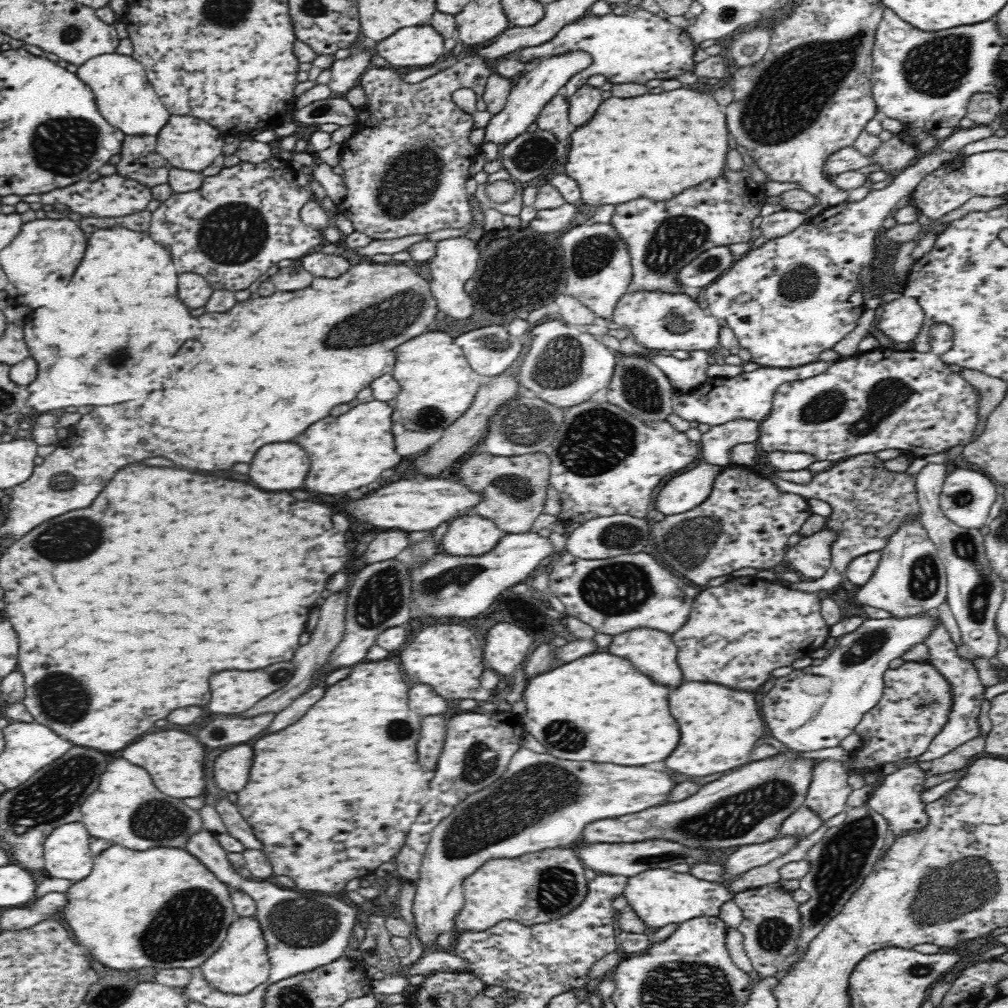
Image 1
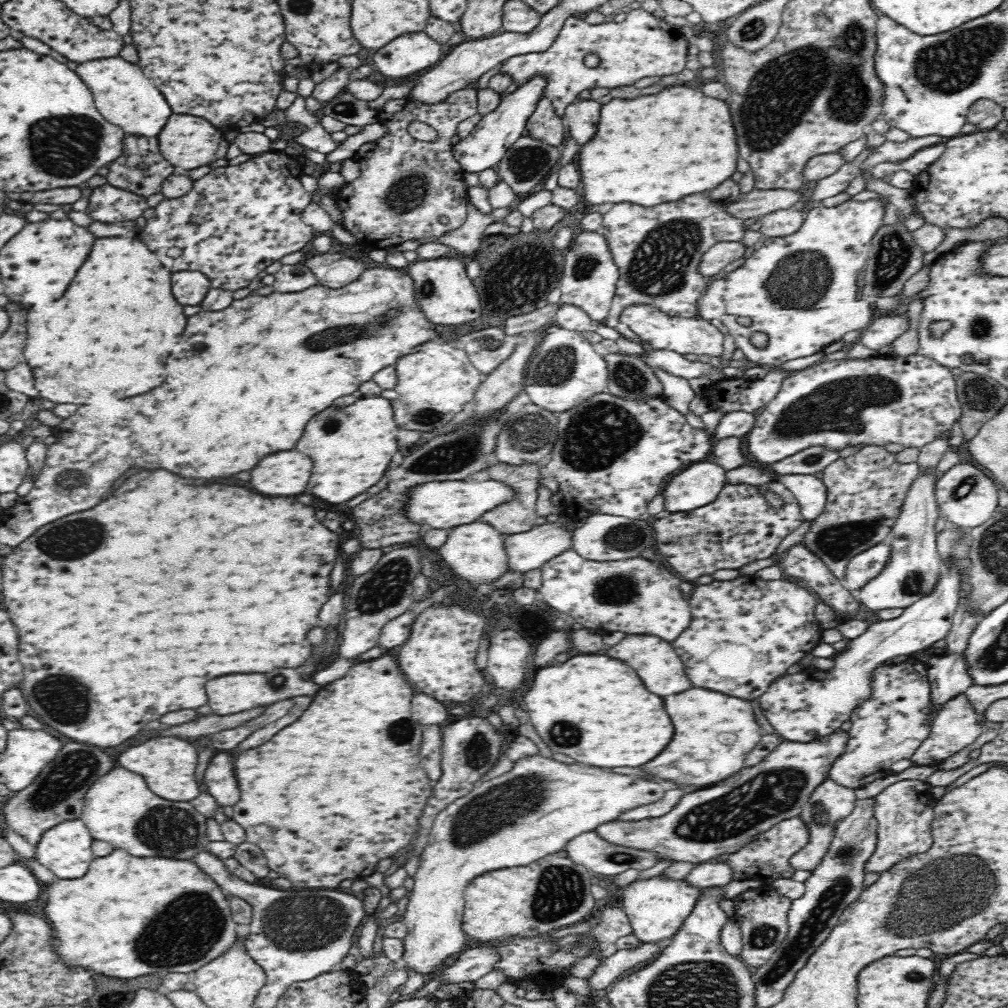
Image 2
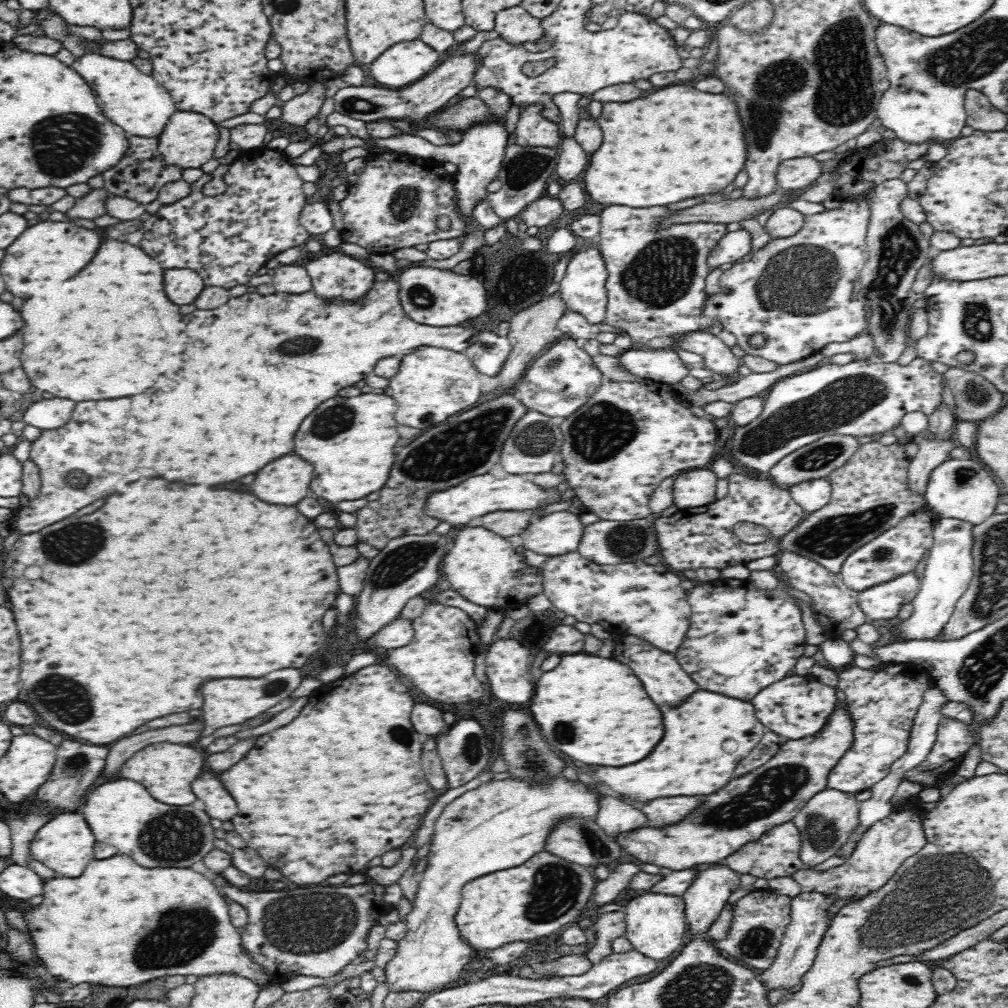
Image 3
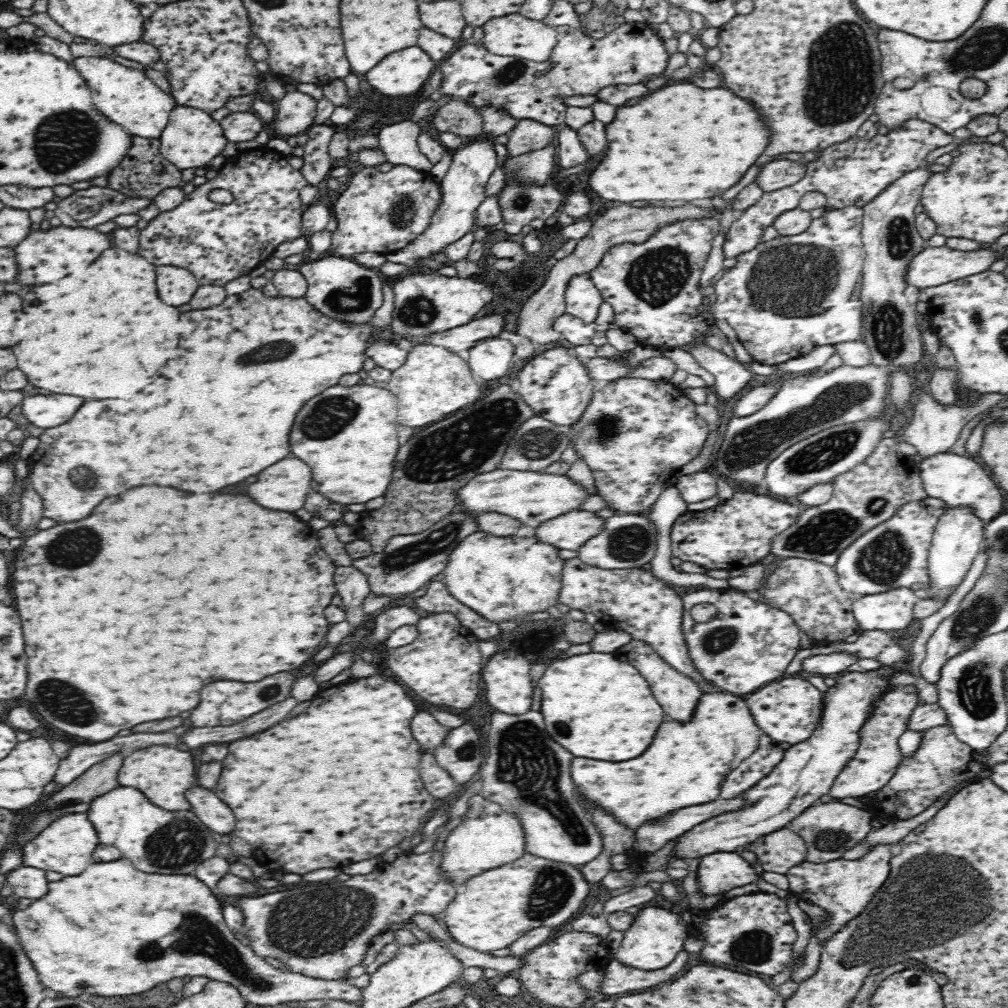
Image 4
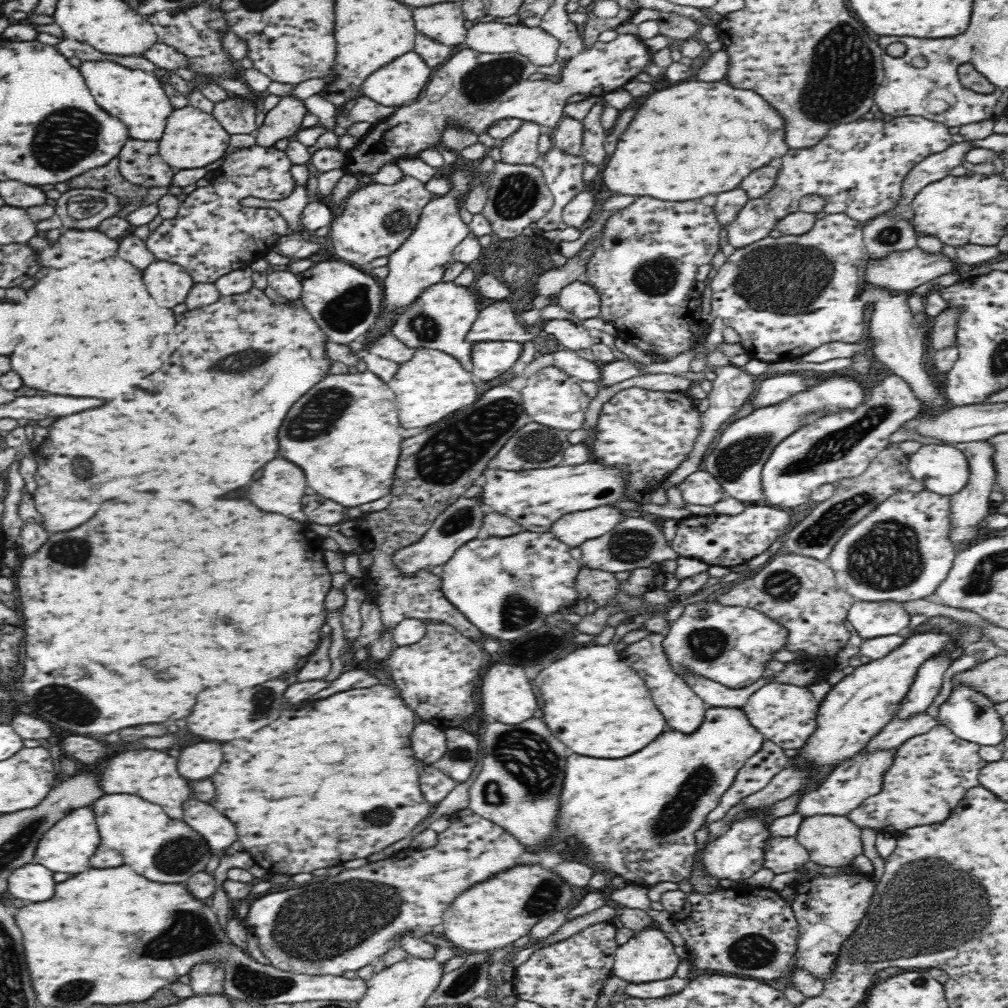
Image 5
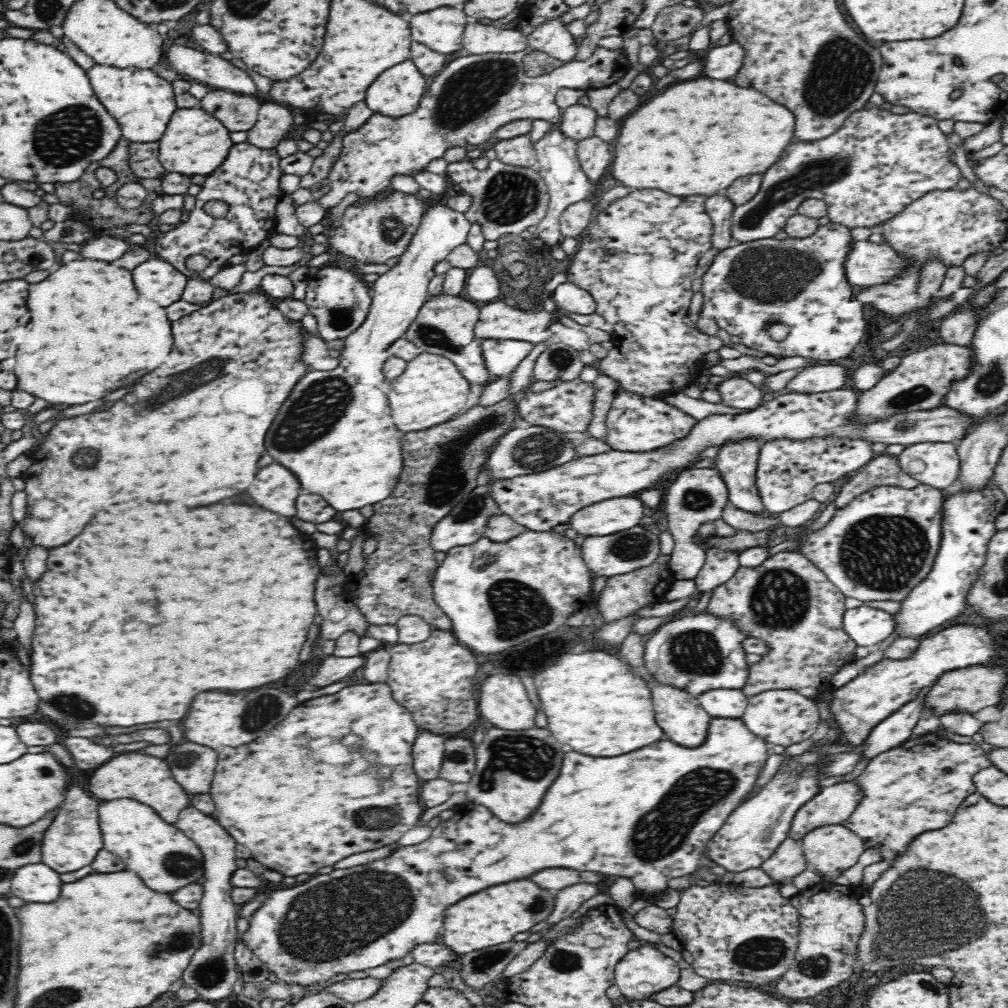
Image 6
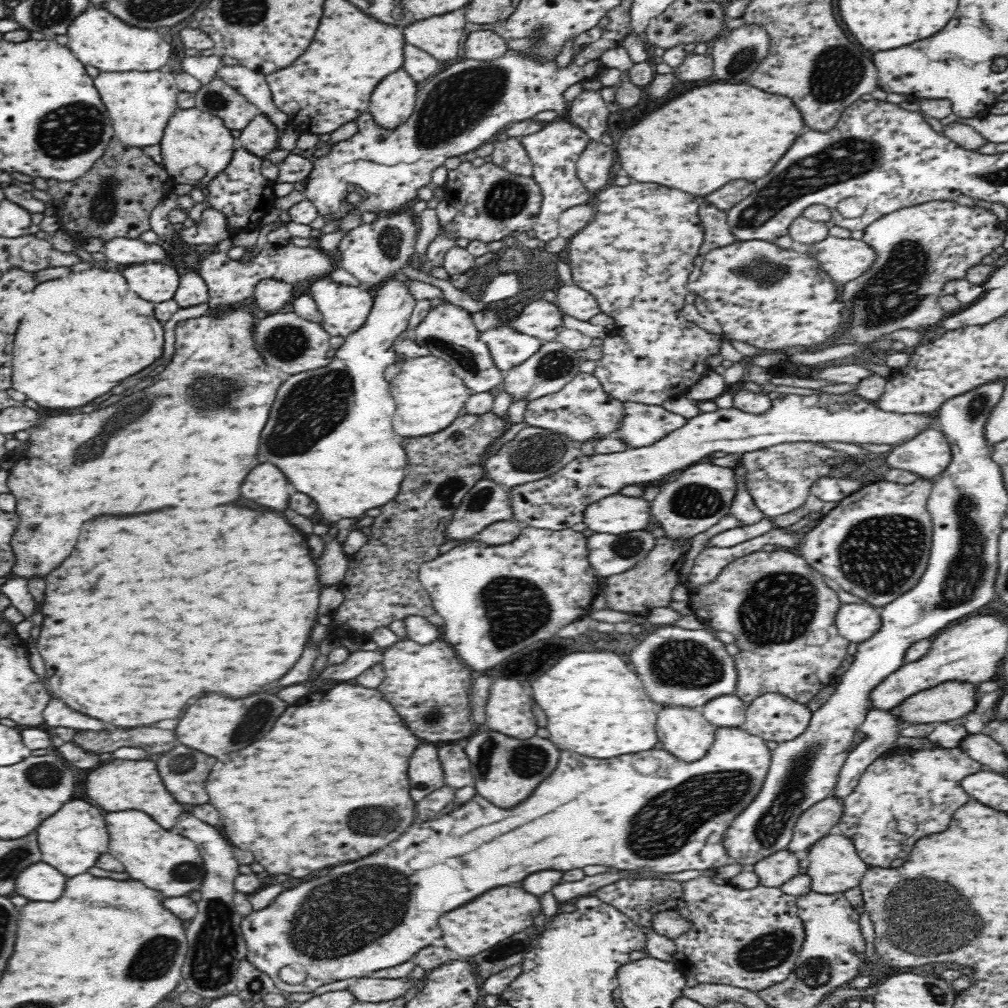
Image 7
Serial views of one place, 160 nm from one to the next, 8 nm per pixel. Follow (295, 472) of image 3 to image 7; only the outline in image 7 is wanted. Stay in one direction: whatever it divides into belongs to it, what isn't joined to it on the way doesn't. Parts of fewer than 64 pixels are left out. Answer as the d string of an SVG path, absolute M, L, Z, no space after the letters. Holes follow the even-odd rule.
M258 464L242 484L242 496L272 510L286 510L288 504L286 476L274 464Z

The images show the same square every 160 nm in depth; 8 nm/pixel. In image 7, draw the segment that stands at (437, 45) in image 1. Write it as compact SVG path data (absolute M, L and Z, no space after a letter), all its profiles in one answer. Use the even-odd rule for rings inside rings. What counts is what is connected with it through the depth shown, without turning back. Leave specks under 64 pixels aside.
M404 66L382 78L369 100L369 111L378 126L396 128L412 116L417 83Z

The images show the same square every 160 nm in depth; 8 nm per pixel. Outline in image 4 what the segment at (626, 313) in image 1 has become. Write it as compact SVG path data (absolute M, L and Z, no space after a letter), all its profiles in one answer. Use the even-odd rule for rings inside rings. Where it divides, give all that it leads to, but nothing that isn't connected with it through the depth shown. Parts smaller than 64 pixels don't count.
M703 340L692 343L686 350L690 350L696 362L714 375L715 385L712 390L720 402L734 398L734 394L738 394L752 380L753 374L746 365Z

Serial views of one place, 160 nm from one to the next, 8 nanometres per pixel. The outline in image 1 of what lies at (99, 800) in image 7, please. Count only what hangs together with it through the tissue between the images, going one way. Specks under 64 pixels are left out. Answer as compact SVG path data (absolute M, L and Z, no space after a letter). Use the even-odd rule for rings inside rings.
M166 730L144 736L140 742L128 746L122 750L122 758L128 762L146 768L154 784L160 788L160 792L172 798L194 798L202 795L206 788L204 772L204 748L196 742L194 736L180 732L180 730Z

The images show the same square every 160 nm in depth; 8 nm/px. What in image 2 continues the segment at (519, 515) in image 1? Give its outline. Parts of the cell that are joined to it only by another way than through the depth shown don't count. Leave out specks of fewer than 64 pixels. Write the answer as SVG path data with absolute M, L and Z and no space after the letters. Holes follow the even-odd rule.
M503 462L496 463L496 466L488 468L489 479L498 480L498 482L506 483L512 486L514 496L512 500L498 504L496 508L486 512L481 518L480 522L488 522L504 535L518 534L521 532L528 532L536 526L536 501L538 498L538 489L540 485L538 481L542 478L540 476L540 468L543 463L538 462L524 462L524 464L504 464Z

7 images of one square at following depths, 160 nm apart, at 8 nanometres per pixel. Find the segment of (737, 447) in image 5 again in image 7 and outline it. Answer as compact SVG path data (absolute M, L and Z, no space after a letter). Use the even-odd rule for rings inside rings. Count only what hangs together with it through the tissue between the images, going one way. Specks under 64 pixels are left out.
M738 460L734 466L734 477L736 477L736 496L730 506L730 515L738 518L746 525L753 525L765 518L758 506L755 505L754 499L746 488L746 467L741 460Z

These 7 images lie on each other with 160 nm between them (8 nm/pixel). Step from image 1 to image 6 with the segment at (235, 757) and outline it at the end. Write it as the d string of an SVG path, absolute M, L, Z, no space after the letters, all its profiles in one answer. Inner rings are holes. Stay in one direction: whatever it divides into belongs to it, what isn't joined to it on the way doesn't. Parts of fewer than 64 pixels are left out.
M194 806L182 810L178 822L174 825L202 848L203 865L206 868L204 870L206 882L203 883L203 895L197 910L202 925L202 946L198 947L189 965L185 968L182 980L186 986L198 991L199 998L219 1002L234 994L232 985L238 980L234 954L236 936L238 936L236 929L238 905L232 900L231 892L234 886L230 882L232 872L236 870L236 856L234 856L236 842L214 818L202 814Z

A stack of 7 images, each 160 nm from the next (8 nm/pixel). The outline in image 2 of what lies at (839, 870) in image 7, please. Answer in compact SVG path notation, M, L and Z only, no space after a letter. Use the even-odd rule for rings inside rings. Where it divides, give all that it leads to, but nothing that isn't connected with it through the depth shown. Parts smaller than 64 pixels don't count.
M830 776L825 782L822 782L822 785L813 790L808 802L800 809L799 816L807 824L810 840L802 850L790 857L789 863L794 871L812 871L818 864L822 863L823 859L828 856L827 851L835 835L835 826L854 810L856 802L855 790L834 783Z

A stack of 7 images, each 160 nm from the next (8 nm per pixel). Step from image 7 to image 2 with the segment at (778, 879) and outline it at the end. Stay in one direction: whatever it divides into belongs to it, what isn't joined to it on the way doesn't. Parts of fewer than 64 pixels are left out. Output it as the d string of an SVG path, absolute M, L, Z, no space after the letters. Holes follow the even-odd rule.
M794 816L778 822L770 830L762 833L756 840L744 846L740 852L733 853L727 863L733 868L733 875L738 880L760 880L770 884L778 878L790 878L794 869L789 860L796 852L802 850L810 840L810 831L807 824L799 817Z

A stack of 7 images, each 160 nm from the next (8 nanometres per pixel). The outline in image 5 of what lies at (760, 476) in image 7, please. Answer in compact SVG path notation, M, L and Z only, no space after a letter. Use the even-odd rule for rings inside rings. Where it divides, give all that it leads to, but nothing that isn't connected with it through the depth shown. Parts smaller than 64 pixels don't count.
M892 375L874 386L858 408L820 417L794 431L774 447L763 464L761 483L767 504L780 509L800 506L819 486L862 474L878 453L891 445L892 432L920 416L921 411L922 403L908 382Z

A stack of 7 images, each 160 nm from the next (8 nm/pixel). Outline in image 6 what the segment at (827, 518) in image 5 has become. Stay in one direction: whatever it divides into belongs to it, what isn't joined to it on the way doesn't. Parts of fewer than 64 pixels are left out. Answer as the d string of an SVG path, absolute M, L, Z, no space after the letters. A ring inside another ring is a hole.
M885 452L877 454L867 465L864 465L855 476L841 486L834 504L836 512L850 506L855 498L879 486L899 486L910 488L919 482L903 471L898 457Z

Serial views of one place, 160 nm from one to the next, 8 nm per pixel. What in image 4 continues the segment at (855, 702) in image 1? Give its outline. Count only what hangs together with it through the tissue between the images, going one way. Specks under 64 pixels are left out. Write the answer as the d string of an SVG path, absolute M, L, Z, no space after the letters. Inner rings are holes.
M948 507L944 516L938 519L933 532L933 540L928 554L928 588L927 597L934 600L947 599L963 582L968 574L974 558L983 547L985 521L965 508ZM804 674L770 681L756 692L744 696L756 725L778 743L796 745L807 740L818 727L823 714L823 693L806 680Z

